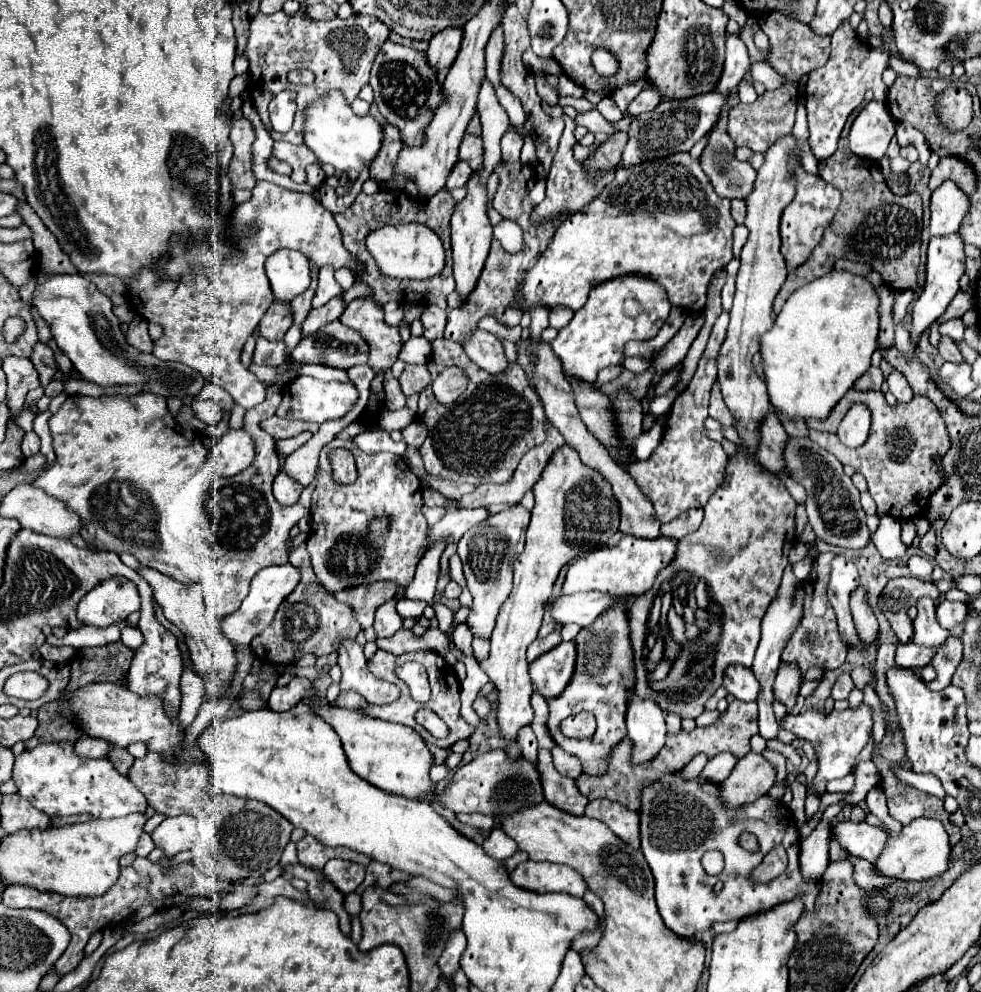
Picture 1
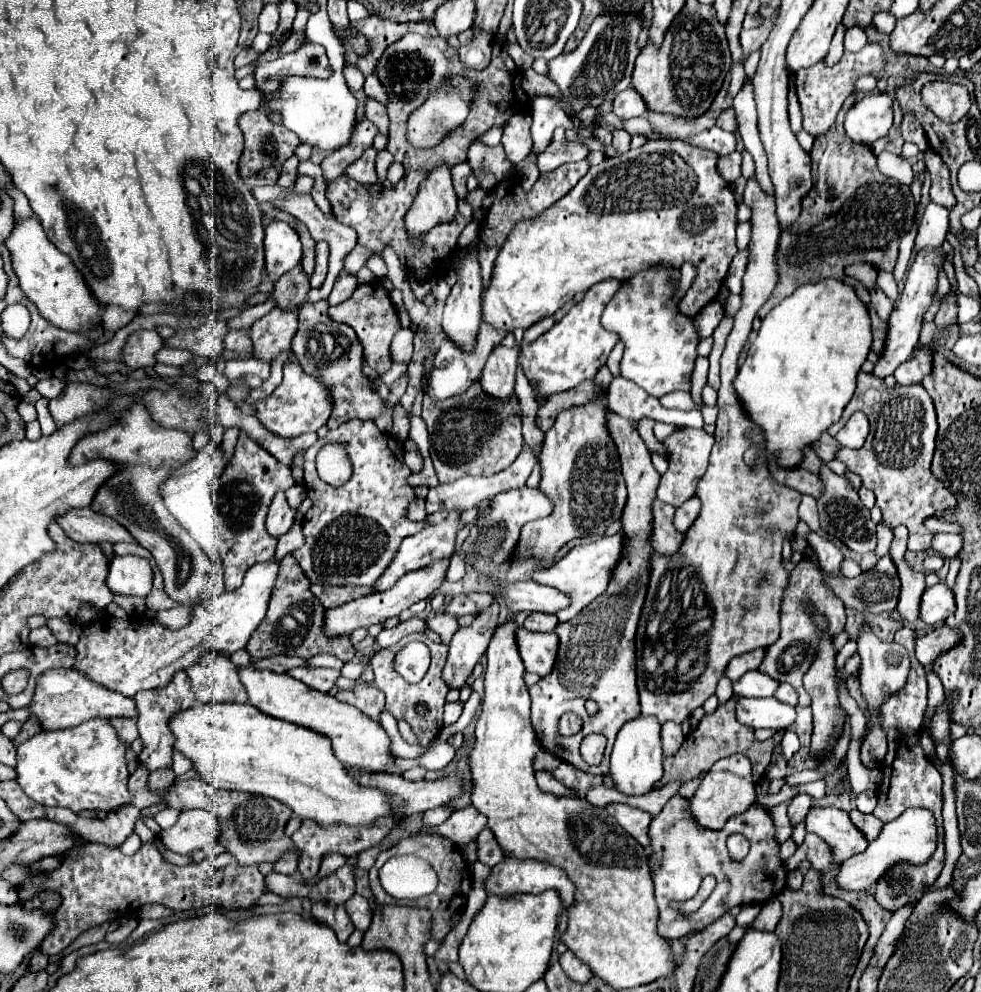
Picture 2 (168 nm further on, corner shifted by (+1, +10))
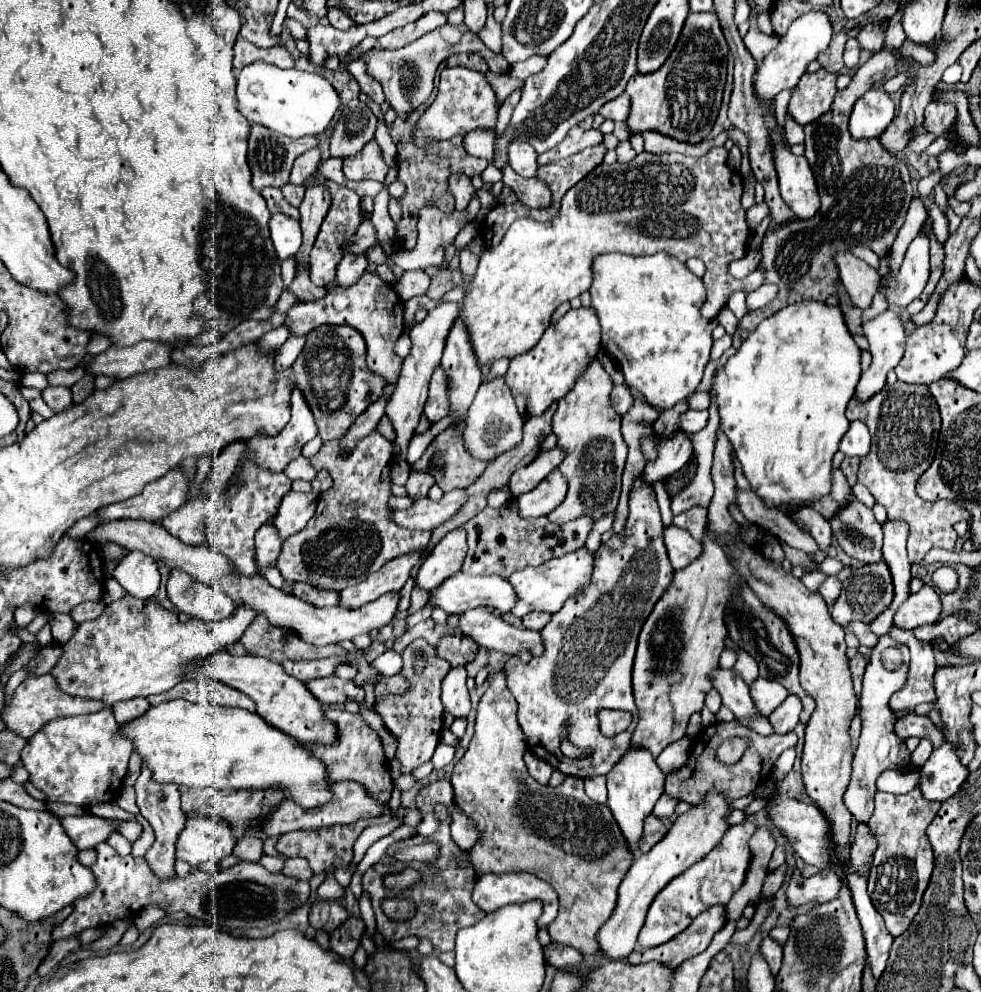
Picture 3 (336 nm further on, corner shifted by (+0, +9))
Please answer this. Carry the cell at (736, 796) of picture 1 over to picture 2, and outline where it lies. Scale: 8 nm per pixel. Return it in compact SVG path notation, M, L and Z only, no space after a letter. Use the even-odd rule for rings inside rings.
M731 755L727 759L717 761L711 767L711 771L703 777L701 785L689 799L689 813L703 829L719 831L723 829L729 817L747 811L753 801L755 801L755 783L751 779L751 763L745 755Z

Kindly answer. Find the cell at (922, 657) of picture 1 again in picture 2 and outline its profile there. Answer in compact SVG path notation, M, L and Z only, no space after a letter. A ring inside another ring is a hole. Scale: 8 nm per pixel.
M941 625L933 633L917 639L917 645L915 645L917 659L923 667L929 667L935 661L935 657L939 657L939 653L953 649L955 645L959 645L959 641L961 641L961 635L957 629Z

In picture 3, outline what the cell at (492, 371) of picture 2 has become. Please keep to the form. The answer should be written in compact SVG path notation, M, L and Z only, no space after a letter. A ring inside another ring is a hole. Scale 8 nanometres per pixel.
M498 376L490 382L480 384L472 406L468 408L466 424L468 426L466 426L464 440L466 440L468 450L472 450L472 454L476 454L476 458L494 460L504 450L510 450L510 446L516 446L520 442L524 422L520 418L520 412L516 408L516 402L512 398L512 392L508 390L504 376Z

